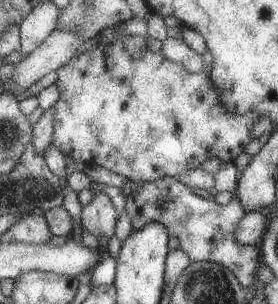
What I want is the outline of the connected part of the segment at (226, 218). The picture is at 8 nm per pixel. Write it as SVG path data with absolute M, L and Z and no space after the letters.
M164 176L151 182L139 182L137 190L127 196L125 211L131 217L133 231L148 222L160 222L167 226L178 247L182 248L192 262L212 262L231 270L246 288L252 285L258 261L258 247L242 245L235 238L239 221L247 215L243 203L234 195L226 205L209 201L192 192L192 187L174 176Z

